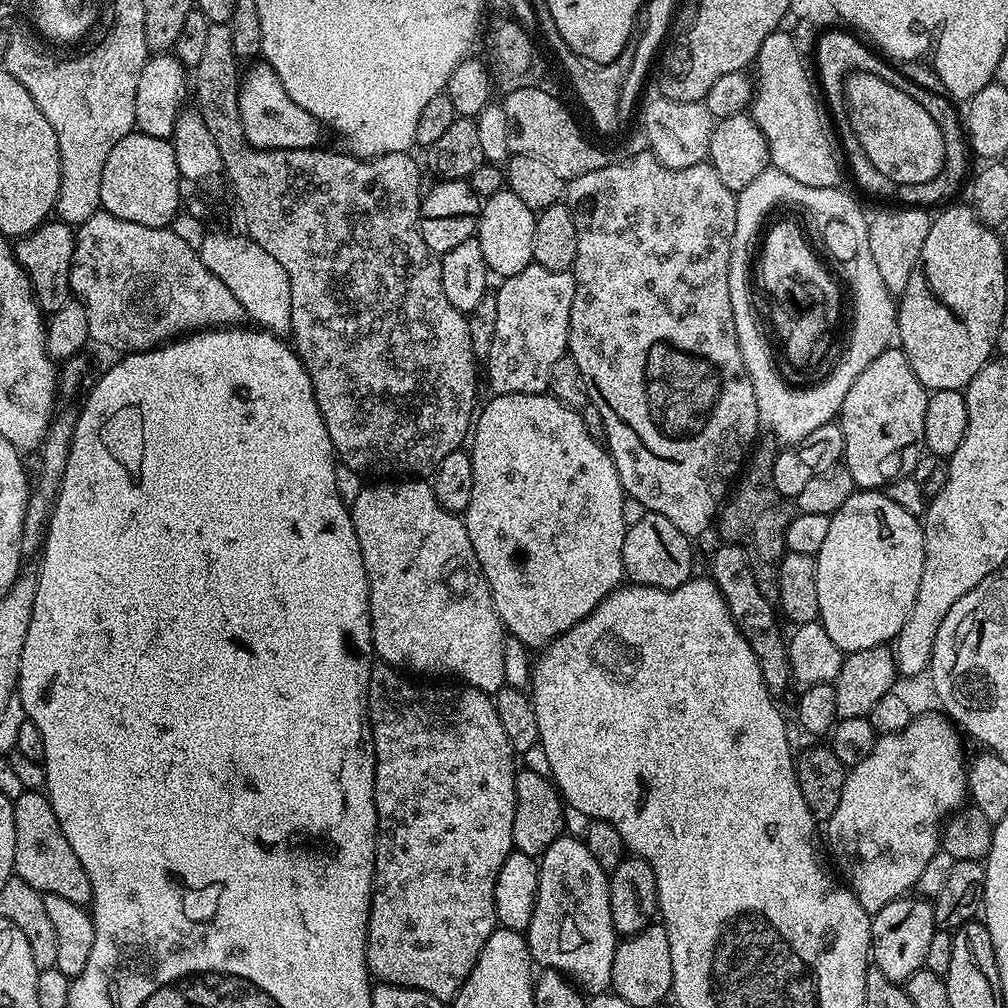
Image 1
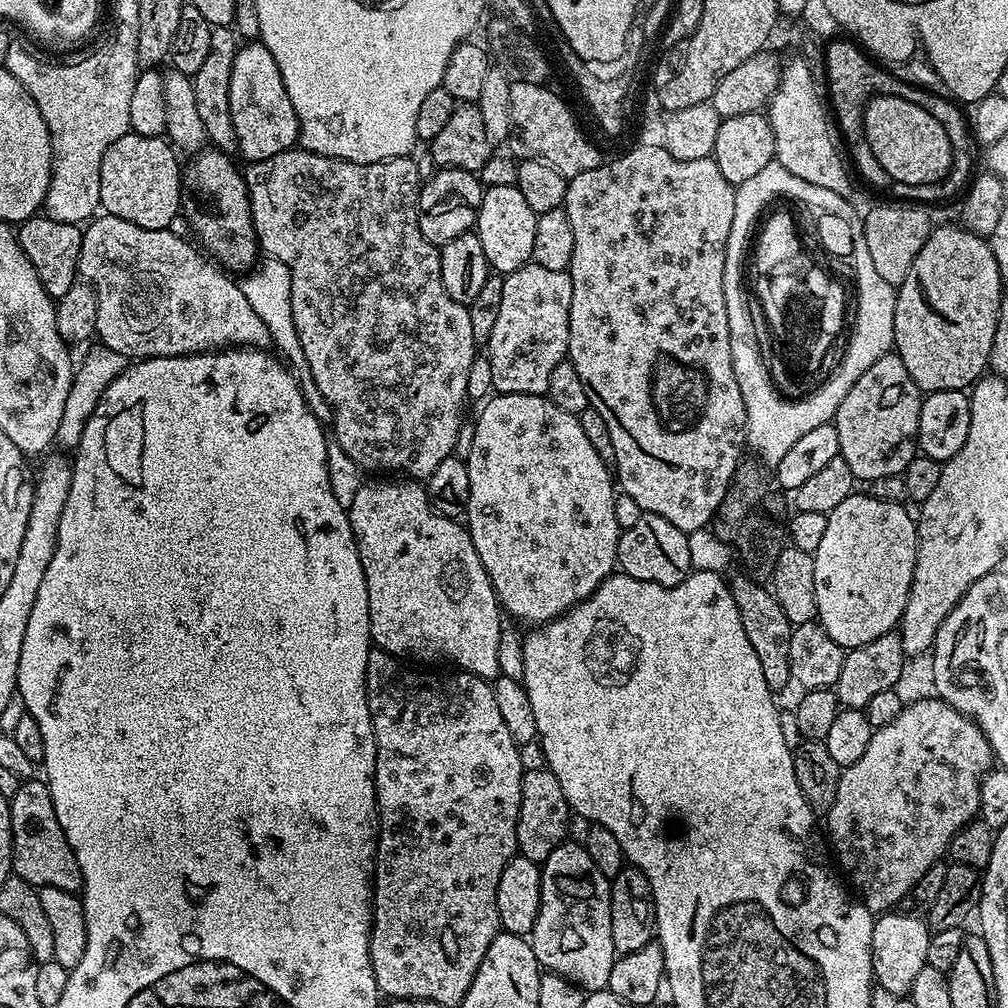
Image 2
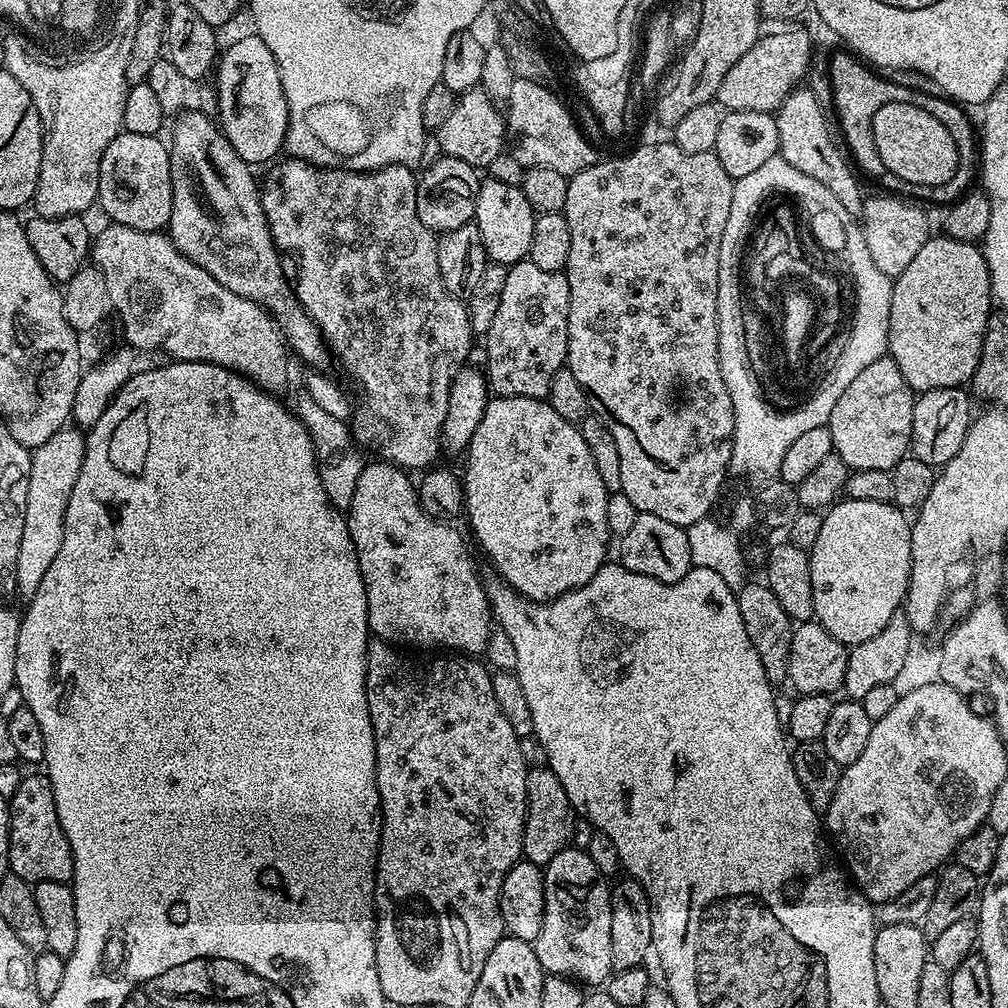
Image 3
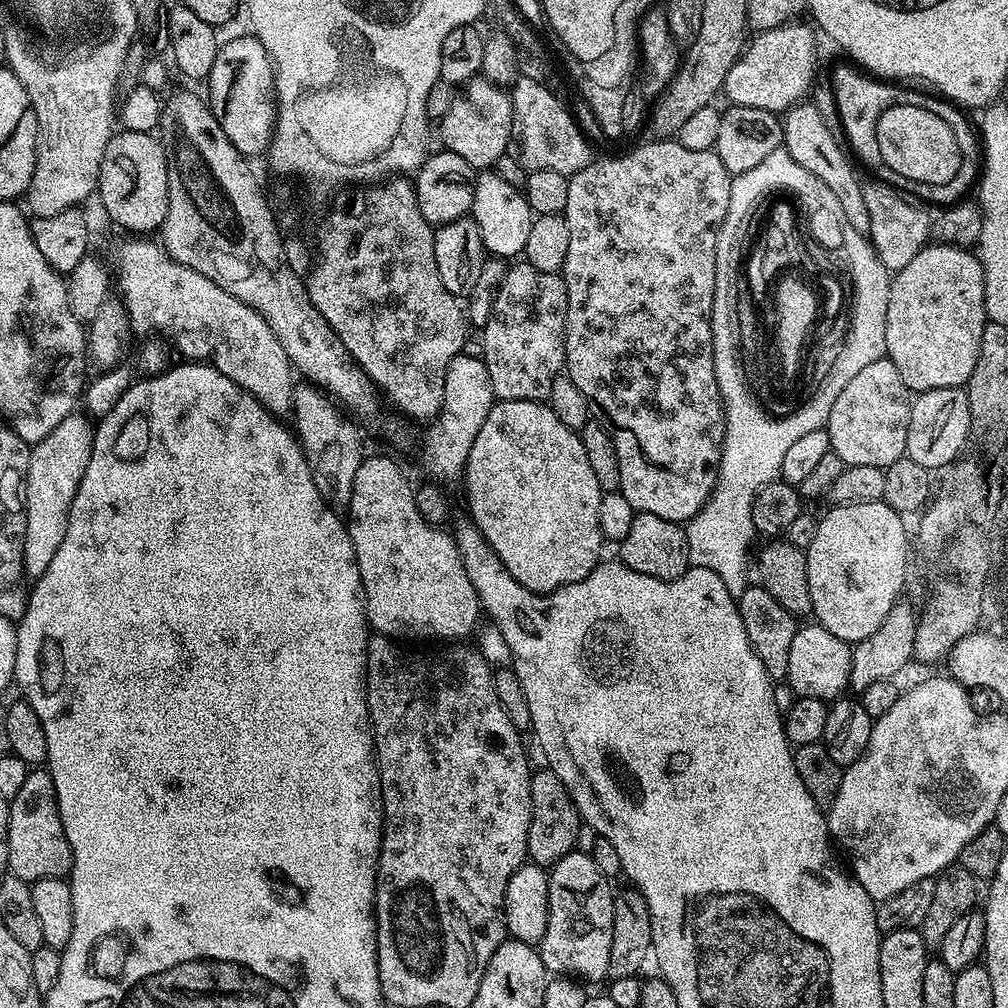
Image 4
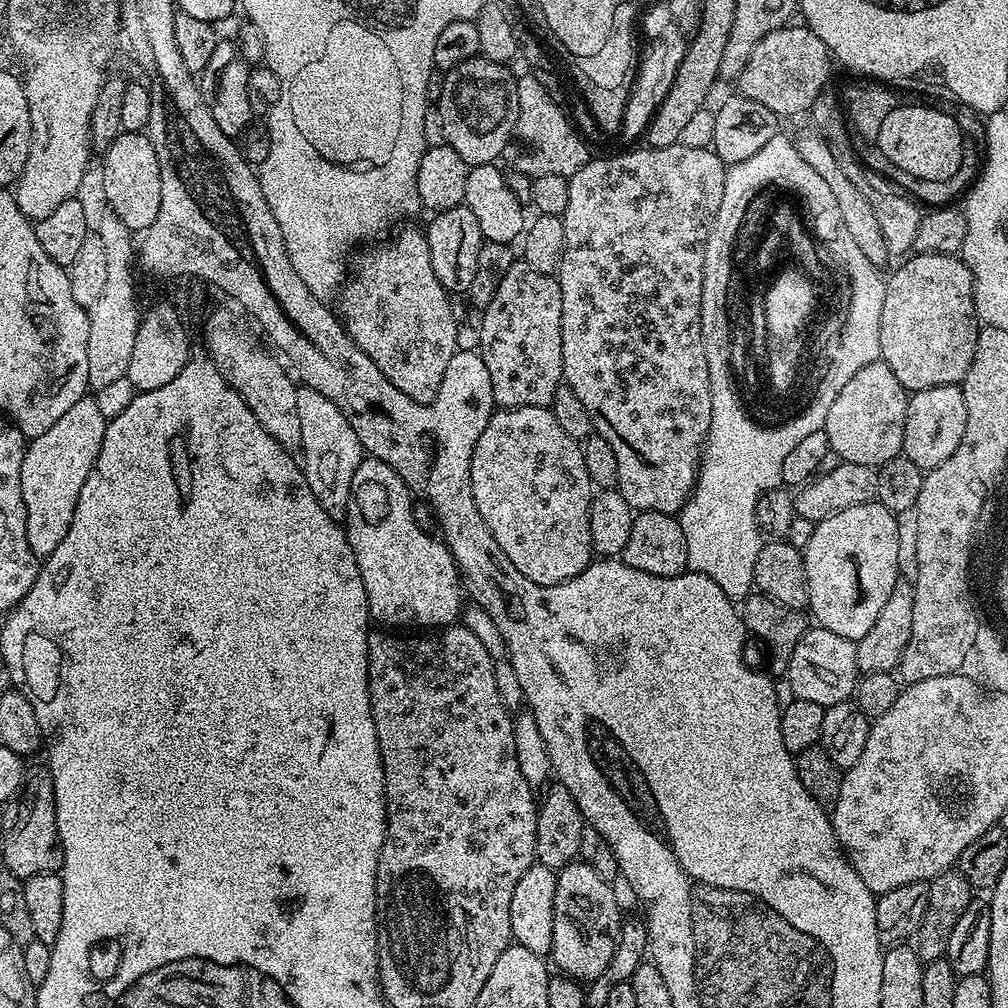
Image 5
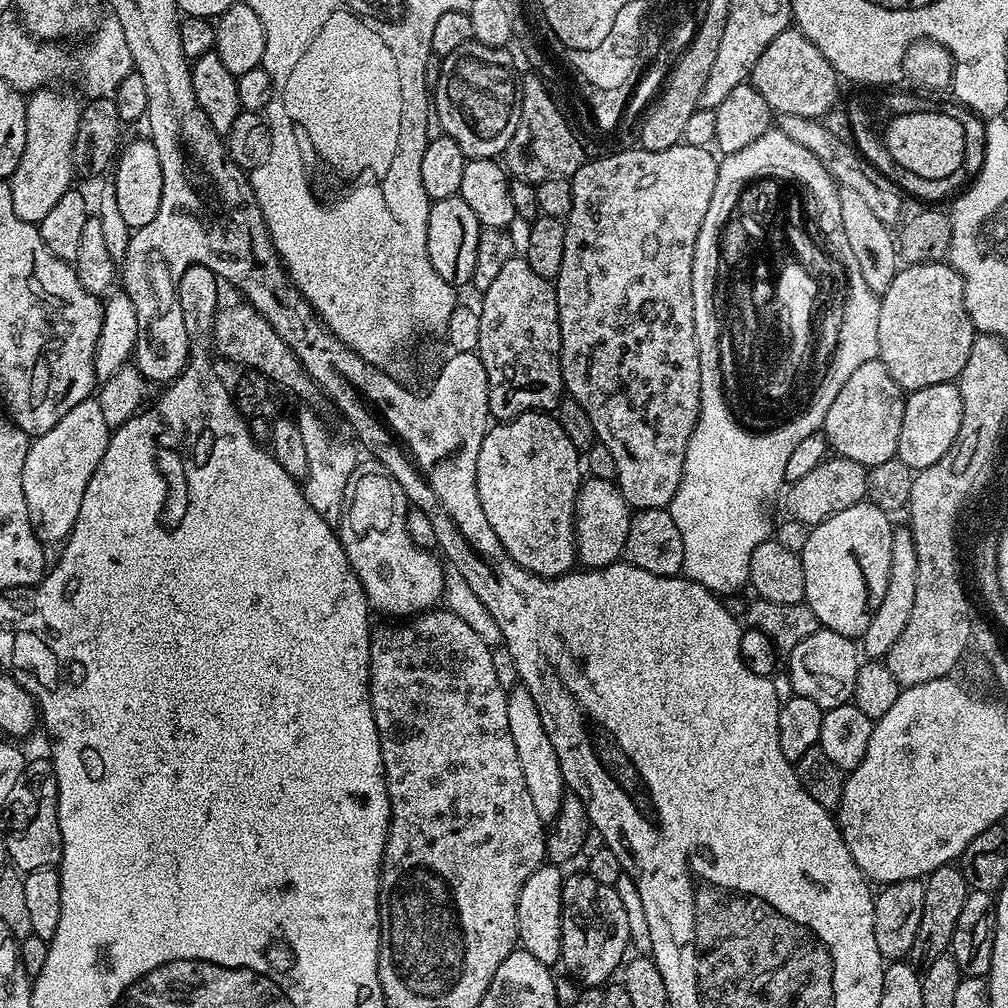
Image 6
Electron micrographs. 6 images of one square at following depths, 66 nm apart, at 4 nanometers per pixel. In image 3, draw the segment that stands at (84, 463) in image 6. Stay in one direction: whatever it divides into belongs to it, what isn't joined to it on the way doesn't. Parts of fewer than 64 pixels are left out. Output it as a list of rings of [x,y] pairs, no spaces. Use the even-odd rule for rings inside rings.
[[[65,426],[50,434],[42,446],[31,449],[22,546],[18,546],[18,562],[14,573],[14,588],[24,598],[31,598],[38,586],[42,586],[42,578],[46,570],[50,570],[50,562],[54,562],[54,558],[58,558],[58,550],[62,550],[66,506],[70,502],[70,493],[74,491],[74,482],[78,482],[78,470],[82,470],[85,439],[85,433],[79,427]]]

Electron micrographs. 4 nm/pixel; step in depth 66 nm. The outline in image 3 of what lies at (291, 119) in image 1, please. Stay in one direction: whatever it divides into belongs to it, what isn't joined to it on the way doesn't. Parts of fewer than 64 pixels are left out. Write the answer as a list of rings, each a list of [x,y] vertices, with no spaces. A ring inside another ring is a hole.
[[[251,35],[234,41],[228,49],[225,47],[219,53],[218,63],[214,68],[214,77],[216,76],[214,91],[218,101],[220,131],[224,133],[230,146],[234,146],[234,154],[238,154],[238,158],[242,158],[250,165],[259,166],[259,164],[267,165],[269,162],[275,161],[276,154],[279,155],[284,147],[288,126],[288,107],[286,106],[286,96],[282,90],[280,71],[276,65],[274,54],[270,54],[270,46],[266,46],[266,42],[260,35]]]

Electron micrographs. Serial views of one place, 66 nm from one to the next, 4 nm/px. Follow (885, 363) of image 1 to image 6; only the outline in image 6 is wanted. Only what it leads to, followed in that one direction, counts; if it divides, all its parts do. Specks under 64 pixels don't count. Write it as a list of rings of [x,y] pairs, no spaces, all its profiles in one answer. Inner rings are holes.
[[[879,360],[865,362],[859,370],[850,374],[850,379],[842,386],[842,391],[834,397],[830,410],[826,410],[823,433],[828,439],[828,447],[835,455],[845,456],[854,462],[870,469],[878,466],[878,462],[886,462],[896,456],[898,446],[898,434],[902,430],[902,414],[906,393],[894,378],[890,378],[890,370],[886,370],[884,363]]]

